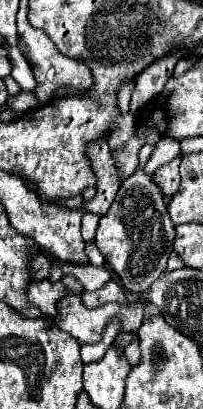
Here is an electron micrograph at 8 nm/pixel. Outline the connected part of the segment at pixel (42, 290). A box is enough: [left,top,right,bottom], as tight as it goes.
[26,279,66,317]

